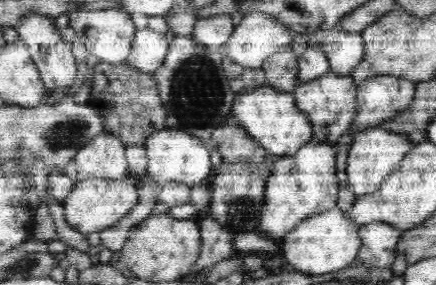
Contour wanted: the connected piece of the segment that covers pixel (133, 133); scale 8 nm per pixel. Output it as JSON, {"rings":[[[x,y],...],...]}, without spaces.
{"rings":[[[102,62],[93,69],[90,99],[86,103],[102,115],[105,133],[119,136],[126,145],[137,145],[143,144],[152,133],[166,127],[166,111],[161,105],[154,79],[127,64],[111,65]]]}

